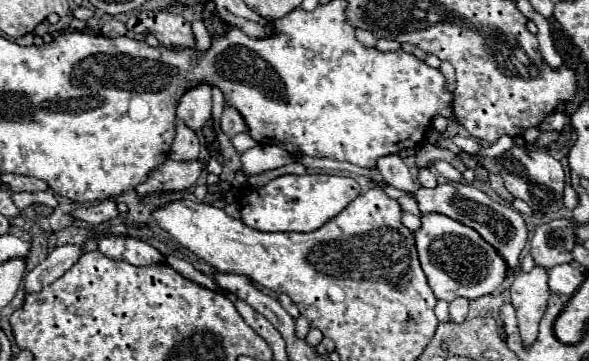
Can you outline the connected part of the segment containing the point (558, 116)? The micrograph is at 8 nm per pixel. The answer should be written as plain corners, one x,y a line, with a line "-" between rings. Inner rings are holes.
555,111
555,113
551,113
539,127
541,127
541,131
549,131
549,129
561,131
567,123
569,123
569,115
563,113
563,111

